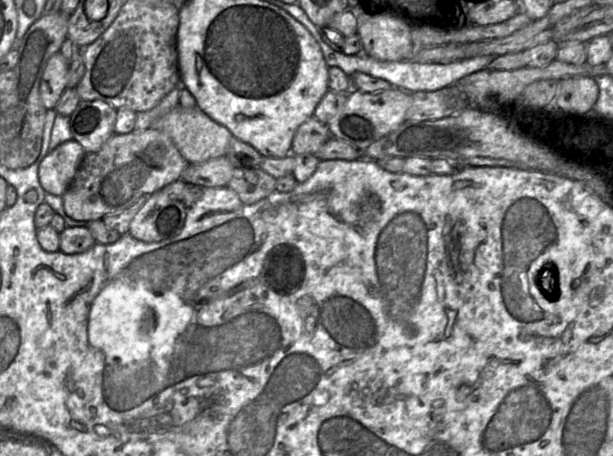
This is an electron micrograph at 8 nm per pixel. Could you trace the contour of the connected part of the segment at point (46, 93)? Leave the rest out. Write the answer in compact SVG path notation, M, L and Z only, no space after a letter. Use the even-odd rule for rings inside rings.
M59 51L53 54L47 62L40 83L41 100L48 109L54 109L58 104L69 80L69 65Z

